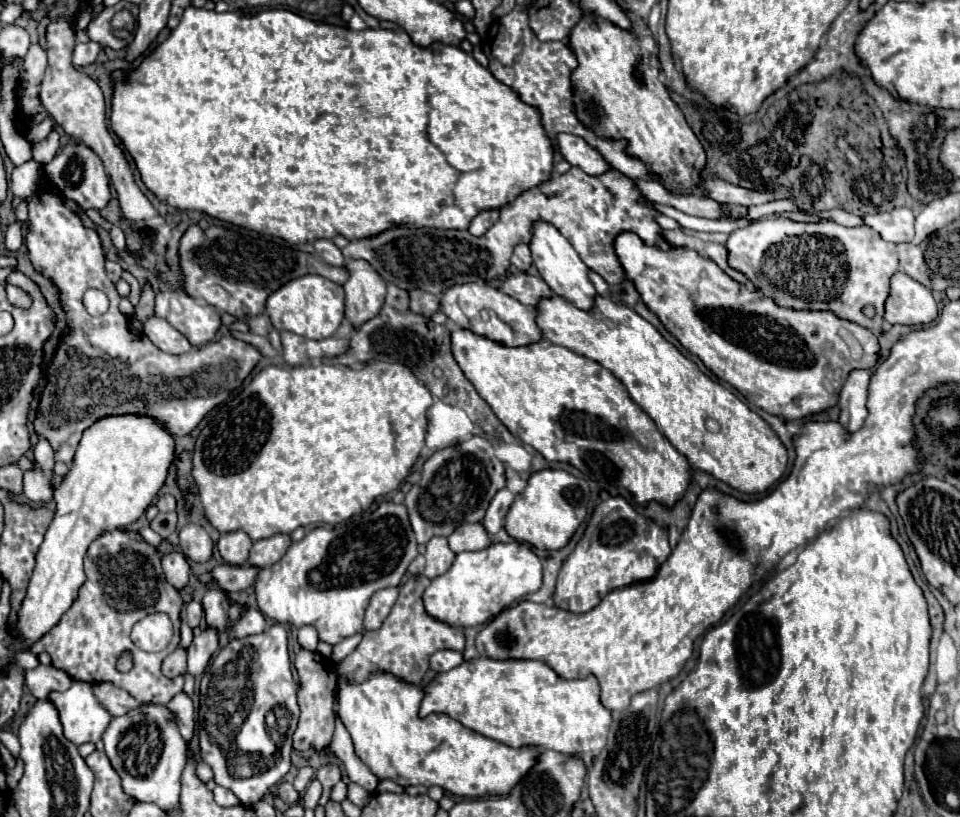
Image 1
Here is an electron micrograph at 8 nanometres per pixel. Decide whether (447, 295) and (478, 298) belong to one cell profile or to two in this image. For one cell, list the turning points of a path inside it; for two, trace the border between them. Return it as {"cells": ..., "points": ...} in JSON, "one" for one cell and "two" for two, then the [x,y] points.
{"cells":"one","points":[[461,291]]}

